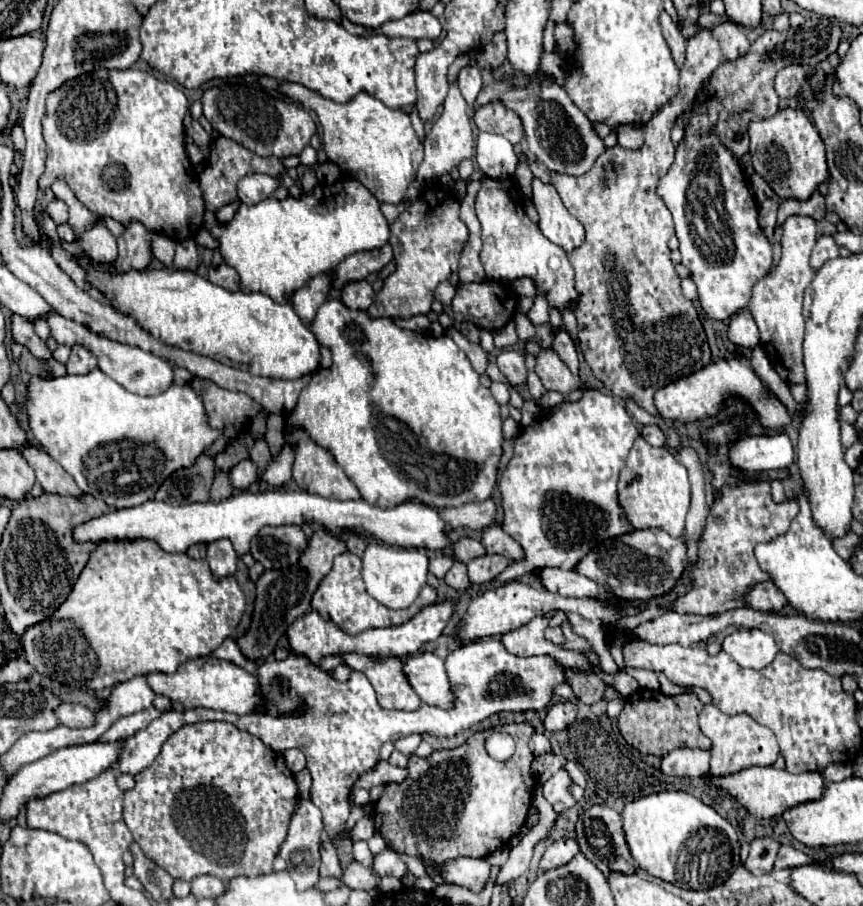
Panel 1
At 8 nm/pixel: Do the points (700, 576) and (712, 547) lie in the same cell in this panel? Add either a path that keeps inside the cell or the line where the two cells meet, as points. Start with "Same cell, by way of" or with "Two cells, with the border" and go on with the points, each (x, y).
Same cell, by way of (708, 563)

